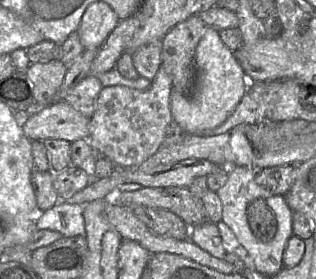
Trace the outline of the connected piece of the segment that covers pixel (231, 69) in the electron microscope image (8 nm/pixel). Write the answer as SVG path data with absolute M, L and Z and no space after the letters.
M208 27L195 51L196 81L189 94L173 91L170 110L173 120L188 134L201 135L223 123L244 96L247 77L236 59L220 38L219 30Z

